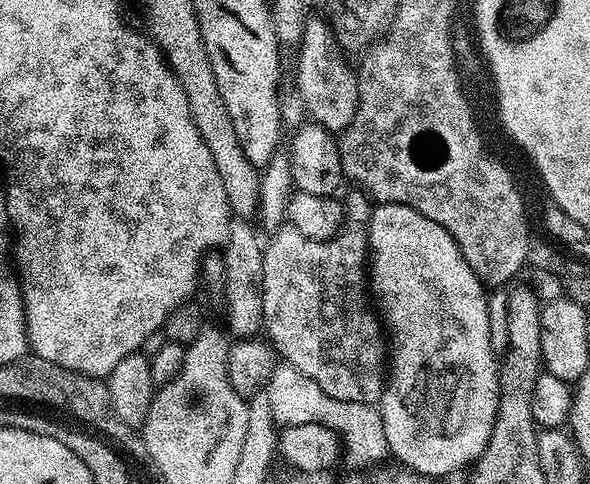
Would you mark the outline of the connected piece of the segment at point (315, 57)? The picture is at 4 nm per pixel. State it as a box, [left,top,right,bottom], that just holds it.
[298,17,358,135]

